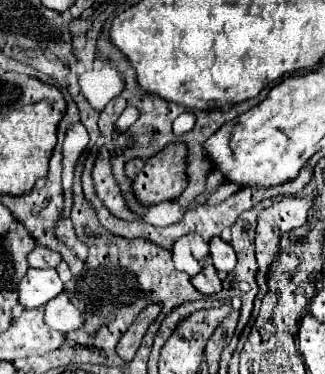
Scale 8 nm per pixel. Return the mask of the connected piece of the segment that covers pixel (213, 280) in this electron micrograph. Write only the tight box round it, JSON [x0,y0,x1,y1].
[192,266,222,296]

